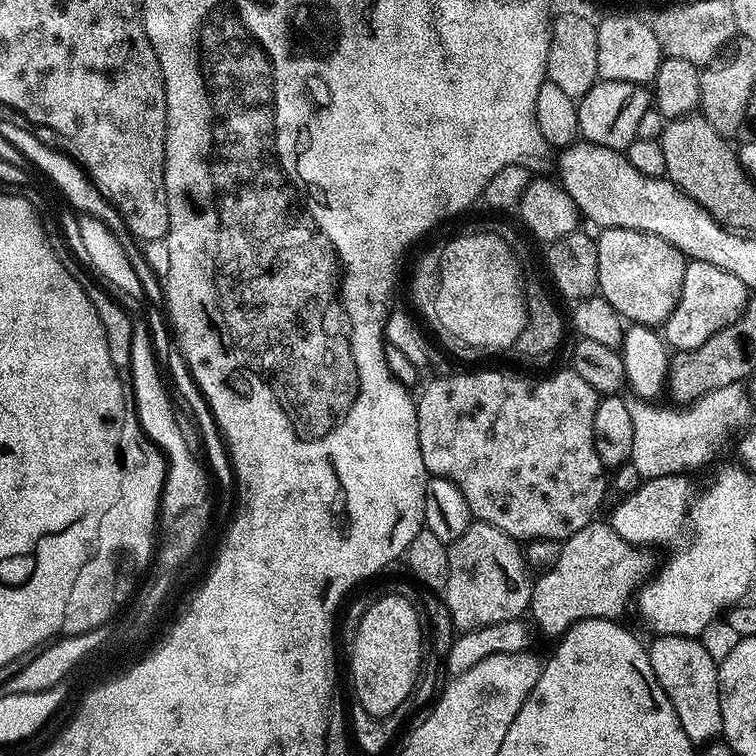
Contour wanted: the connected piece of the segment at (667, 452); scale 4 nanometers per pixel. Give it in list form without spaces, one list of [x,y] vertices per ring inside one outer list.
[[[740,384],[724,386],[693,401],[688,407],[674,409],[680,412],[658,408],[636,392],[625,391],[622,398],[634,429],[629,463],[638,471],[641,479],[683,475],[706,465],[732,434],[737,435],[749,425],[752,404],[749,394],[742,389]]]

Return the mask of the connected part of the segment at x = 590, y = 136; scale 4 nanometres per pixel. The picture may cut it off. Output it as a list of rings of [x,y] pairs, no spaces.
[[[597,79],[596,85],[585,96],[580,97],[576,106],[579,135],[589,144],[624,152],[637,140],[642,114],[646,114],[646,110],[653,107],[653,104],[653,97],[643,84]]]

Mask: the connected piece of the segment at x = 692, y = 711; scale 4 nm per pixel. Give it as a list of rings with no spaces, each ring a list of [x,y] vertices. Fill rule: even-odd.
[[[657,635],[655,639],[653,644],[647,645],[650,666],[662,690],[666,690],[678,714],[678,722],[682,722],[682,730],[686,730],[686,738],[690,738],[697,746],[713,741],[724,731],[718,662],[710,658],[710,654],[706,654],[706,646],[702,646],[699,639],[662,635]]]

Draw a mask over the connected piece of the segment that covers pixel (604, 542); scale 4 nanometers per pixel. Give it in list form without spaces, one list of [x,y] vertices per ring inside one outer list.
[[[600,523],[582,526],[578,534],[563,541],[551,566],[541,571],[544,572],[541,576],[535,577],[530,616],[535,625],[538,628],[540,626],[548,636],[563,636],[569,626],[577,624],[579,620],[620,618],[653,571],[652,560],[644,553],[647,551],[643,547],[623,540],[613,530],[611,523]]]

